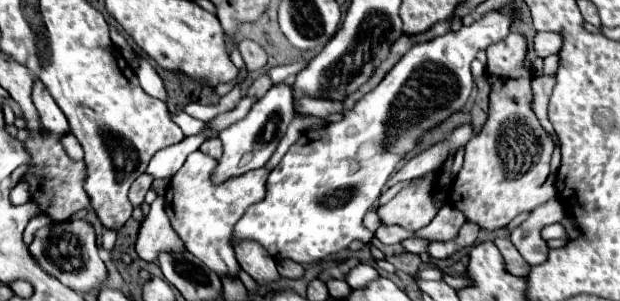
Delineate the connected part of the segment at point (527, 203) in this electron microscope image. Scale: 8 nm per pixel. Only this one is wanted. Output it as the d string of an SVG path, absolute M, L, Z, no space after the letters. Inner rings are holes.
M509 33L505 39L487 47L487 75L493 85L489 119L483 131L465 145L465 163L447 199L469 221L489 231L507 227L519 213L529 213L541 205L537 191L549 177L553 143L531 111L533 73L523 67L525 55L525 37L517 33Z

